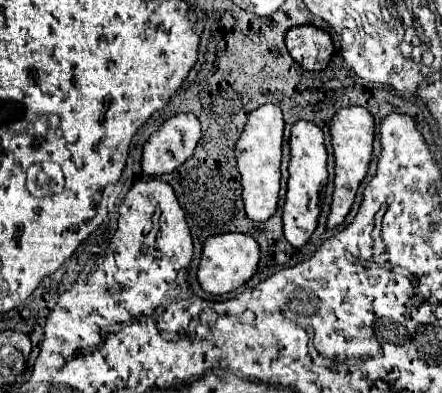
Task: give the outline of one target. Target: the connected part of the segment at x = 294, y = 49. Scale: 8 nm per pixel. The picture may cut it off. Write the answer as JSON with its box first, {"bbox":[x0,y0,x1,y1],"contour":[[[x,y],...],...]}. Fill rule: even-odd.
{"bbox":[285,25,333,71],"contour":[[[299,25],[289,29],[285,45],[291,57],[309,71],[323,71],[333,53],[333,41],[327,31],[313,25]]]}

